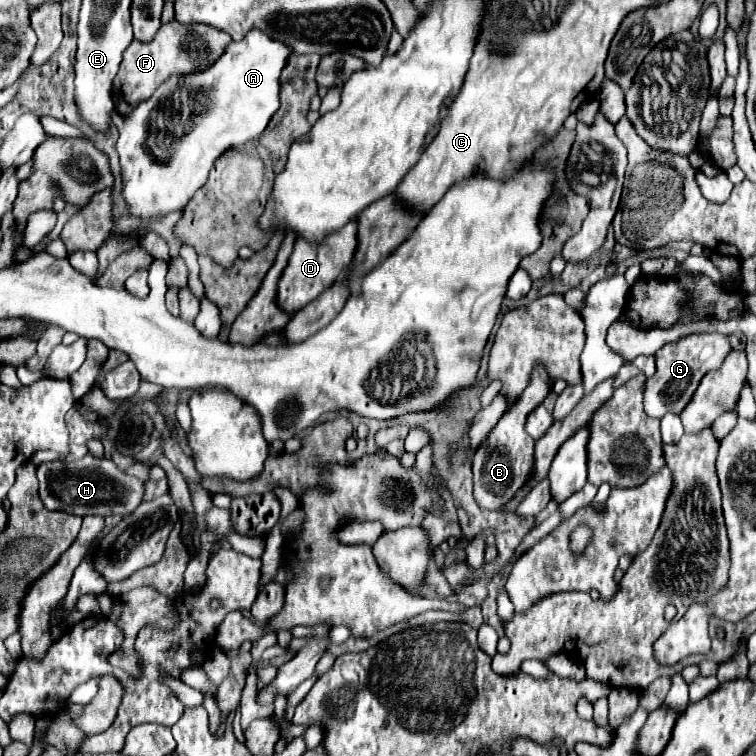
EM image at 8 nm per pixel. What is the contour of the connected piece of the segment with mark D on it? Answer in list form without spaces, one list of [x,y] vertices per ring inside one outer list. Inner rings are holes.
[[[355,219],[347,227],[343,227],[343,231],[339,231],[339,235],[331,235],[331,239],[327,239],[327,243],[323,243],[323,247],[311,247],[311,243],[295,243],[289,263],[279,279],[279,289],[277,289],[279,309],[293,315],[301,307],[305,307],[313,299],[317,299],[327,287],[331,287],[335,283],[339,273],[343,275],[345,269],[351,265],[355,247],[357,247]]]

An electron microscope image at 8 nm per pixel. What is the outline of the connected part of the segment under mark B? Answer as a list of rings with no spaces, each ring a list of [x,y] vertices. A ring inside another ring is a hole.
[[[537,367],[529,387],[515,401],[515,405],[503,415],[503,419],[499,419],[499,423],[493,427],[485,443],[475,451],[473,455],[473,497],[479,507],[499,509],[503,503],[515,497],[515,491],[519,491],[519,487],[523,487],[523,483],[527,481],[527,475],[531,475],[531,455],[533,455],[535,441],[525,431],[525,417],[543,403],[547,393],[549,393],[549,377],[541,367]]]

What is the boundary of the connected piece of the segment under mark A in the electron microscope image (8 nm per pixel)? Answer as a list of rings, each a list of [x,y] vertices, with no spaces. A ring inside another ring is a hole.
[[[251,29],[243,41],[231,43],[227,51],[217,59],[217,63],[209,69],[165,81],[147,101],[139,103],[125,117],[115,111],[113,123],[119,131],[117,151],[121,157],[123,179],[121,195],[127,203],[127,211],[139,219],[153,219],[183,209],[193,193],[205,185],[215,159],[225,149],[255,139],[267,127],[271,115],[279,109],[279,75],[291,53],[293,51],[287,45],[269,39],[259,29]],[[147,137],[159,137],[159,149],[165,153],[165,161],[157,161],[153,157],[153,153],[147,149]]]

